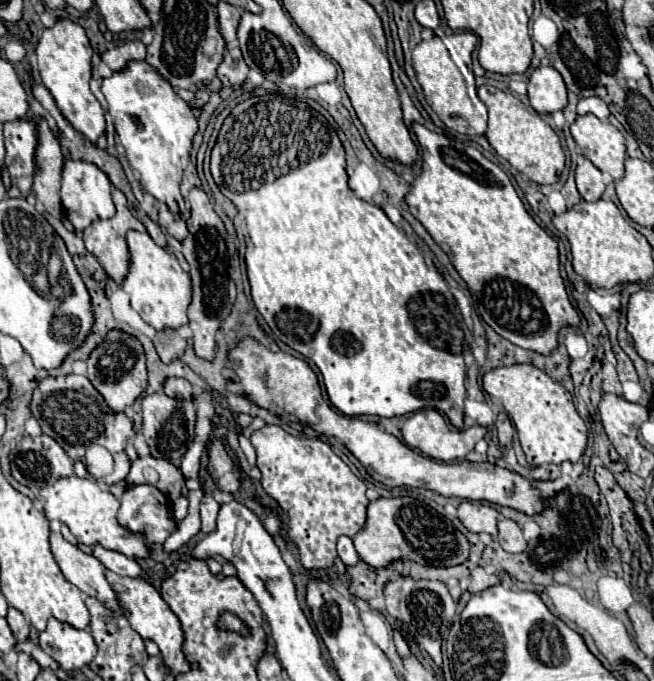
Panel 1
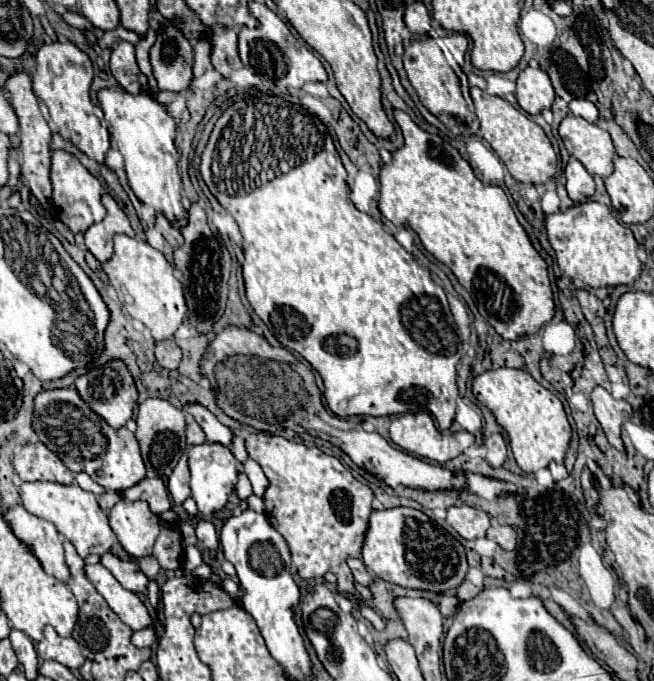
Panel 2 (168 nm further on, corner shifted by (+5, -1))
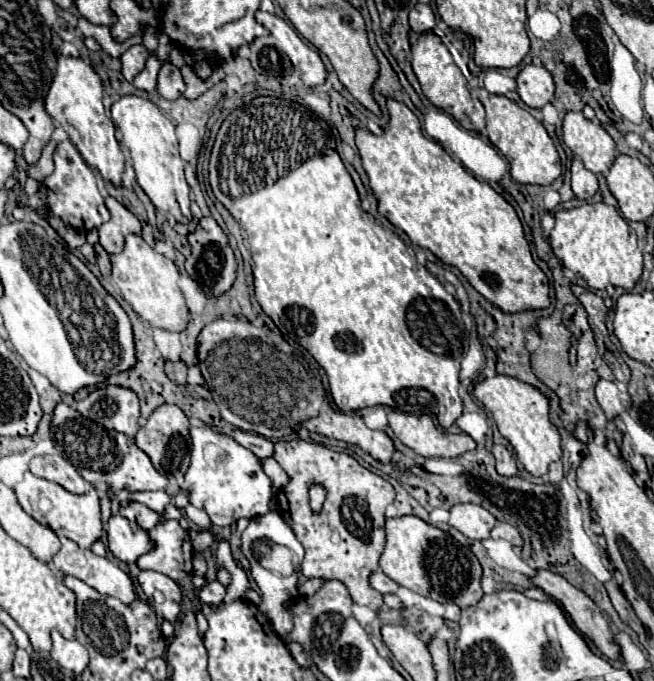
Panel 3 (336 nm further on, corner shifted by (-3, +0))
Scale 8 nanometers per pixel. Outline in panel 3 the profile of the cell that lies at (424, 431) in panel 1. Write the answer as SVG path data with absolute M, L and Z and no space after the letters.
M394 410L388 414L388 424L396 438L420 456L458 458L476 448L468 434L448 434L434 424L428 414L408 414Z

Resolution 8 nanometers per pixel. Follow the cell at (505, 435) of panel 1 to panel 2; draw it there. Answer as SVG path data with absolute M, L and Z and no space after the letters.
M498 433L498 435L492 435L484 441L484 447L486 447L486 461L490 467L502 467L506 457L508 457L508 449L506 449L506 443L504 443L504 437Z

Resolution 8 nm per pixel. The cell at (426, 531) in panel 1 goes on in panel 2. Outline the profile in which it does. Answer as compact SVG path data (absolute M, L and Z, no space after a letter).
M410 507L372 511L370 529L362 547L362 561L368 571L384 581L430 593L458 589L468 573L464 547L422 511Z

